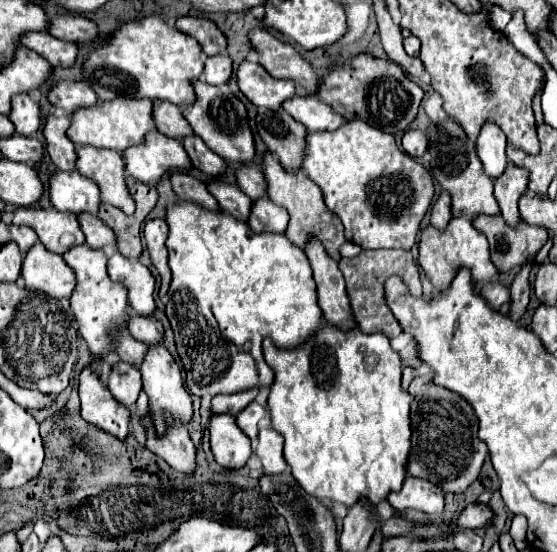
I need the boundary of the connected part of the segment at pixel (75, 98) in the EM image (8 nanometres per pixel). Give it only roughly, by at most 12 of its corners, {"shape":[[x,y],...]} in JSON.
{"shape":[[58,82],[48,100],[72,116],[98,104],[86,82]]}

